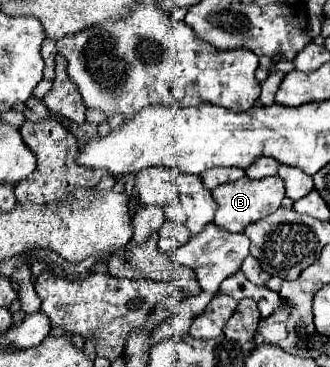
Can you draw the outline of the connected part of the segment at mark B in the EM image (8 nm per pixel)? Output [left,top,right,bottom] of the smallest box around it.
[212,176,284,232]

